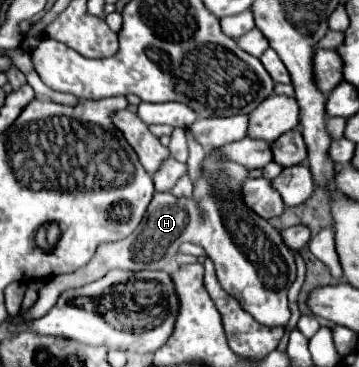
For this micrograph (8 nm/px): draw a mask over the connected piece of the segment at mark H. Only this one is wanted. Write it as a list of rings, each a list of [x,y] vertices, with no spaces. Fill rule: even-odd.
[[[208,155],[204,159],[204,171],[194,187],[192,199],[176,199],[174,195],[156,193],[140,227],[132,235],[116,243],[102,243],[94,259],[86,267],[70,275],[52,277],[48,285],[38,291],[38,301],[28,309],[28,313],[26,309],[22,309],[20,317],[24,321],[44,317],[62,291],[92,283],[116,267],[126,271],[166,269],[174,259],[178,247],[184,241],[190,241],[200,245],[214,261],[222,289],[236,301],[240,301],[244,311],[248,311],[266,327],[286,327],[292,317],[292,311],[288,307],[288,287],[296,279],[294,253],[284,245],[278,229],[274,229],[266,219],[258,217],[242,203],[240,185],[246,175],[248,171],[244,167]]]

